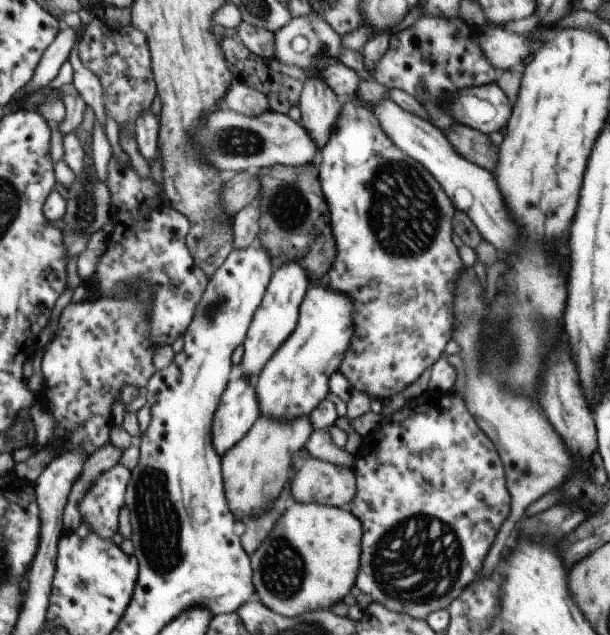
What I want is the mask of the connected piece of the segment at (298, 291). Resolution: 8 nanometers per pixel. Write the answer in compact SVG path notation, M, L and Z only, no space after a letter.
M287 261L286 264L273 269L264 298L254 313L243 342L244 356L236 372L248 377L262 372L277 348L295 331L299 321L299 308L309 287L310 281L305 268L296 261Z

